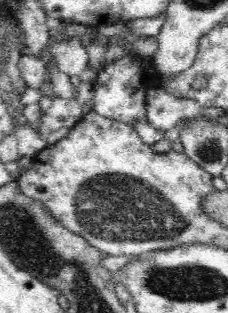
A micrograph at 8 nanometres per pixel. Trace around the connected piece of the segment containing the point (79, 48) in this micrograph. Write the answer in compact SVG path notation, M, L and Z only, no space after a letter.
M55 39L49 44L51 60L67 77L78 76L89 67L89 55L79 39Z

